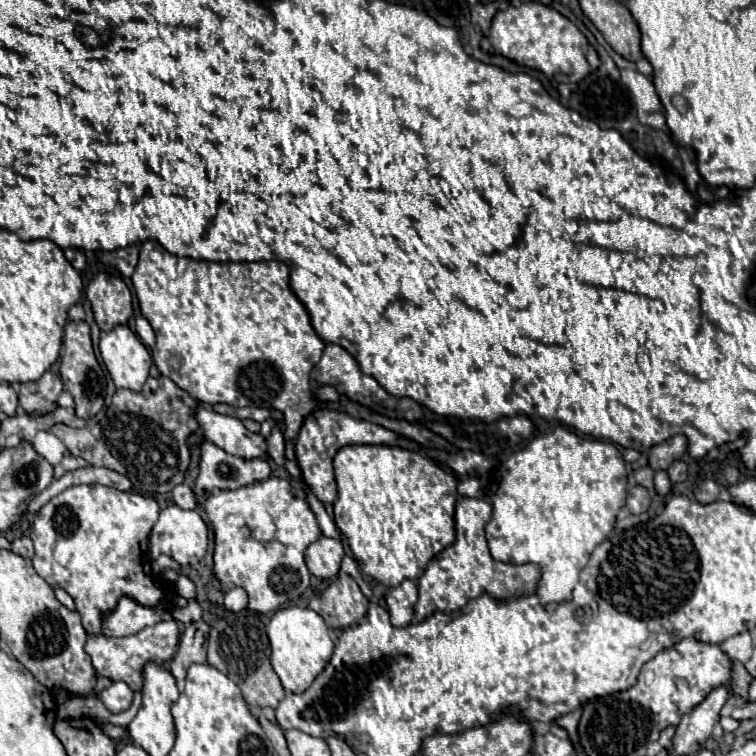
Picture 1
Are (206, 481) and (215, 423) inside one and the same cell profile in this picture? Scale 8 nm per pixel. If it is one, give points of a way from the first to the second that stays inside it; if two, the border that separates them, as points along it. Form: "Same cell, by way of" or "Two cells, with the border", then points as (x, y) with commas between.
Two cells, with the border (205, 439), (213, 442), (221, 450), (225, 450), (227, 454), (239, 456), (239, 458), (244, 458), (245, 460), (255, 458), (269, 459)

